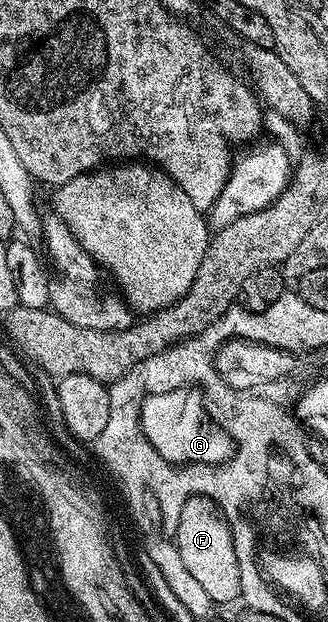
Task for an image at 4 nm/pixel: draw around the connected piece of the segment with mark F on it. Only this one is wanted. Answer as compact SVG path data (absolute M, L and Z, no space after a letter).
M186 497L175 530L175 543L179 547L179 555L183 555L187 571L191 571L194 579L218 606L225 605L228 601L236 602L240 598L239 557L235 555L229 521L217 508L212 497Z

